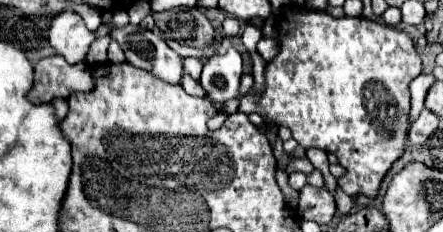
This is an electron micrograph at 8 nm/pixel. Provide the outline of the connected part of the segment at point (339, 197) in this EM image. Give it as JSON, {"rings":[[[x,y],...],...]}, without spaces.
{"rings":[[[338,189],[338,191],[336,191],[336,205],[338,205],[338,213],[340,213],[340,215],[348,215],[350,209],[352,209],[352,205],[354,205],[354,201],[352,201],[350,195],[344,195],[344,193]]]}

